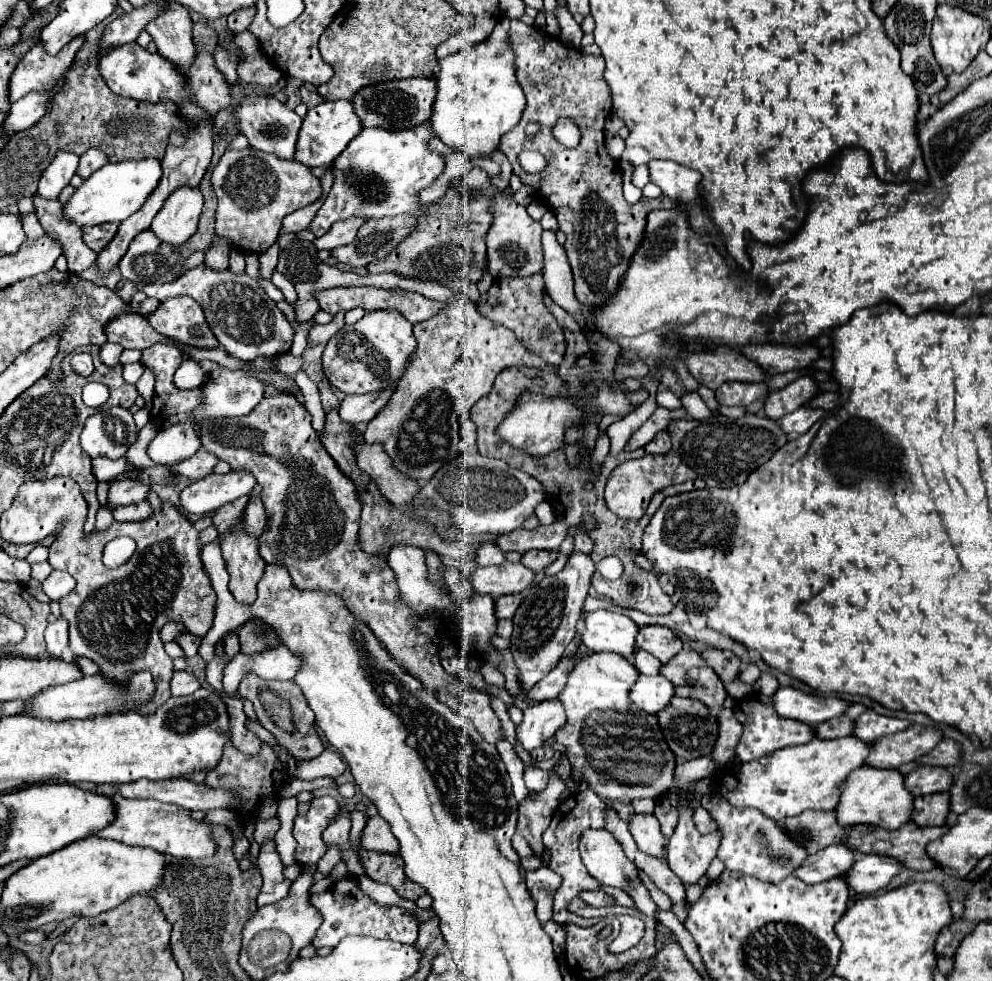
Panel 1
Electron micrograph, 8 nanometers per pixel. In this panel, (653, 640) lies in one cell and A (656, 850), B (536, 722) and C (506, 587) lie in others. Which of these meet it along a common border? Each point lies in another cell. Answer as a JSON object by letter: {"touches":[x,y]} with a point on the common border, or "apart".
{"A":"apart","B":"apart","C":"apart"}

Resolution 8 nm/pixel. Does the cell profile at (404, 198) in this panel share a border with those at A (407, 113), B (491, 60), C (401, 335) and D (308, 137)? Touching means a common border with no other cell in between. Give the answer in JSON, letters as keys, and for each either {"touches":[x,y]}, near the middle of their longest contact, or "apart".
{"A":{"touches":[397,130]},"B":{"touches":[432,128]},"C":"apart","D":{"touches":[347,144]}}

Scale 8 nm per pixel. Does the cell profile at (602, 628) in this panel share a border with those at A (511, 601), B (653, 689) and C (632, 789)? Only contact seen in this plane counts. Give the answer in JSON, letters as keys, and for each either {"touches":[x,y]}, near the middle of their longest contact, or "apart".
{"A":"apart","B":"apart","C":{"touches":[612,653]}}

